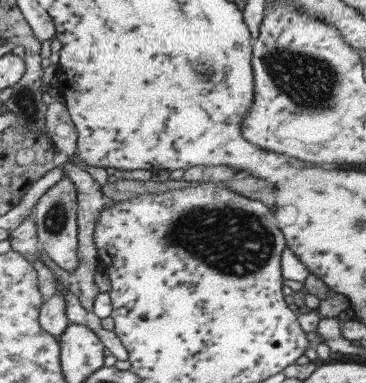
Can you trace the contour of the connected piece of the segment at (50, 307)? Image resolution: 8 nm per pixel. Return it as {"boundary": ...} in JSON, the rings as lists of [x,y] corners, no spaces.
{"boundary":[[[55,290],[47,300],[42,301],[39,309],[37,320],[41,330],[45,330],[47,334],[57,338],[67,325],[69,320],[65,318],[65,298],[63,298],[65,290]]]}

